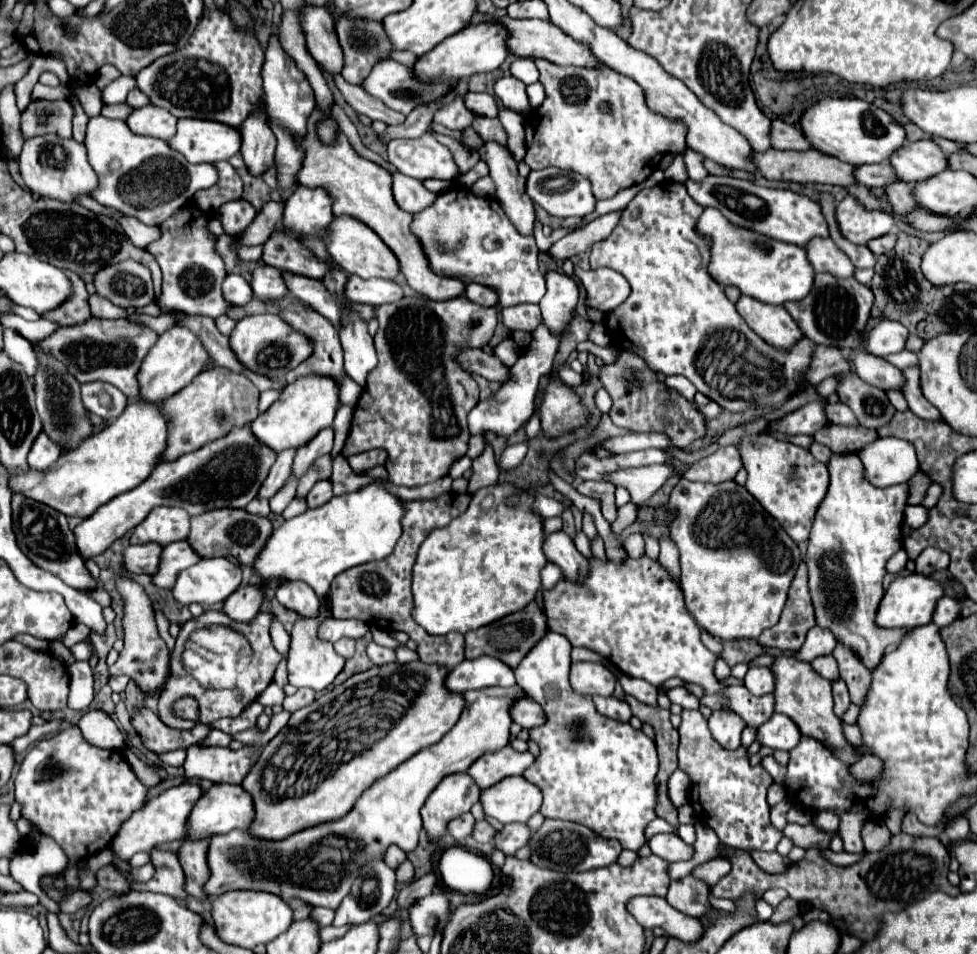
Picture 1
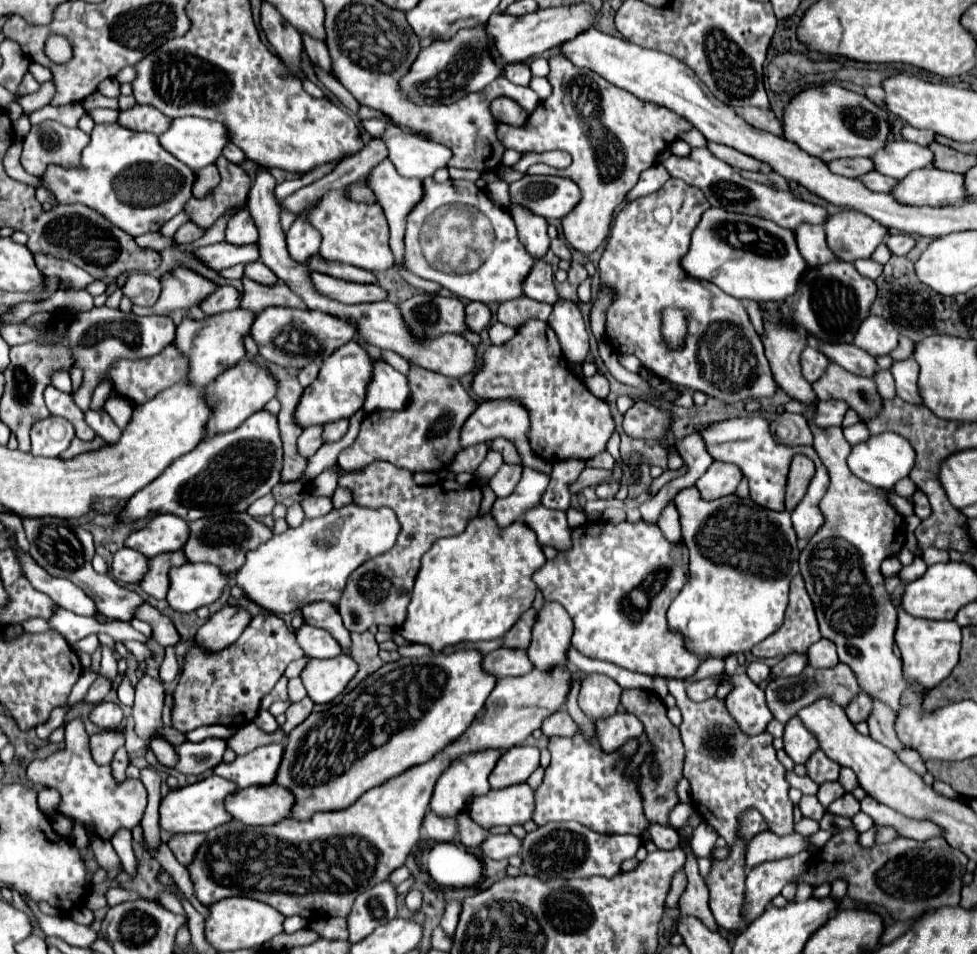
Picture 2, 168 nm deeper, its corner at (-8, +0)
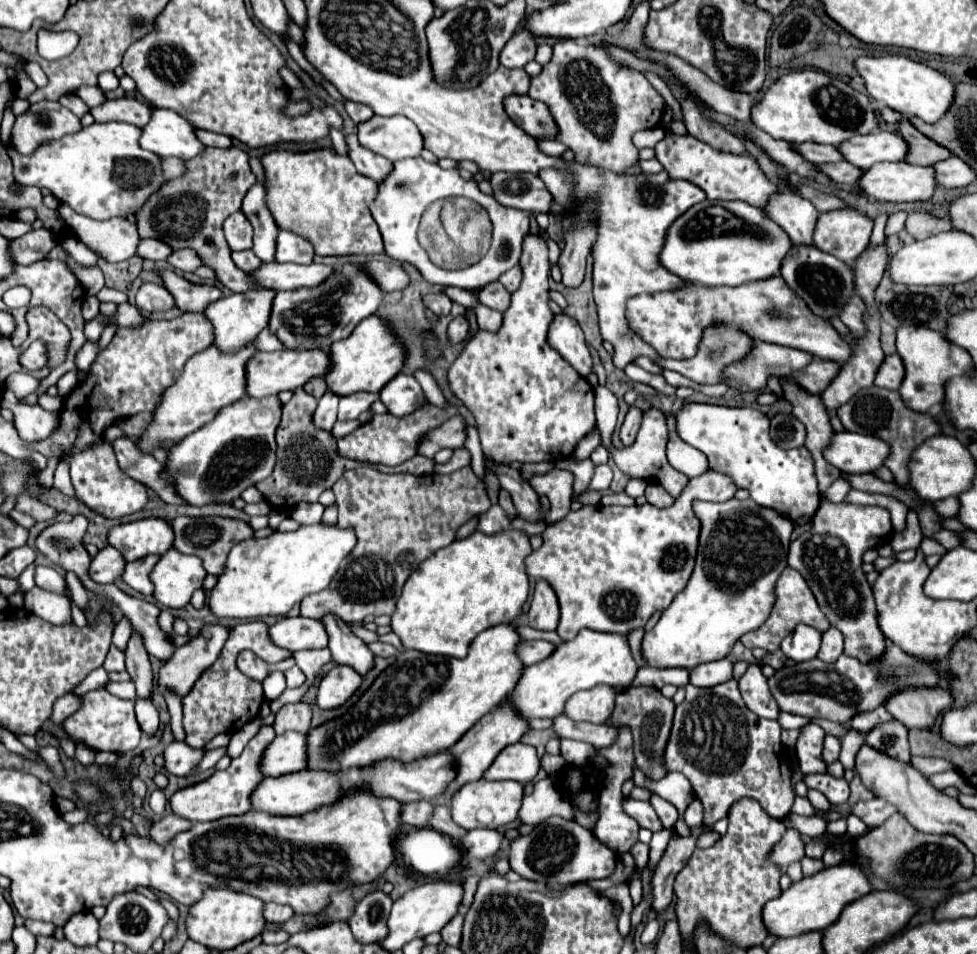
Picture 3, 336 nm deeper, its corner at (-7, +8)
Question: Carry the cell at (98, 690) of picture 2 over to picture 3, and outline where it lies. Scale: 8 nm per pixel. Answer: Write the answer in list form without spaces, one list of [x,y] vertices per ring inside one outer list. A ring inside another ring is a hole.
[[[67,693],[63,697],[59,697],[55,703],[53,703],[53,713],[51,713],[51,723],[55,725],[61,725],[69,715],[73,715],[77,711],[77,705],[79,705],[79,697],[75,697],[73,693]]]

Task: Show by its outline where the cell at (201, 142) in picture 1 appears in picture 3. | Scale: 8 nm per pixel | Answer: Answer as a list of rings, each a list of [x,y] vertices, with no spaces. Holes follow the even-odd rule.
[[[153,109],[151,121],[141,129],[139,145],[159,157],[191,159],[205,145],[195,137],[195,127],[171,109]]]

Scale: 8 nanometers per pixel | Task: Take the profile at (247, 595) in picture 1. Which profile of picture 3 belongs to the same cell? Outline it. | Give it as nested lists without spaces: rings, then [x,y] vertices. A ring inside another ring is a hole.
[[[205,625],[201,633],[187,645],[177,647],[173,657],[159,669],[157,683],[185,697],[201,673],[219,657],[229,631],[221,625]]]

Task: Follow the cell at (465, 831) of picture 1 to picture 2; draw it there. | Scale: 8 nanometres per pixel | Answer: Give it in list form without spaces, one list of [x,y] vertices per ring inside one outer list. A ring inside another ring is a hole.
[[[434,813],[426,815],[424,831],[432,841],[456,841],[458,837],[458,821],[454,817],[438,817]]]

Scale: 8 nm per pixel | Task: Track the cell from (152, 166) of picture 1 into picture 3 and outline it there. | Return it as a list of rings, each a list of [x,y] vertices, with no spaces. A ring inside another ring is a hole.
[[[93,123],[79,133],[43,141],[31,155],[21,155],[13,147],[7,153],[19,185],[49,189],[59,203],[67,203],[73,211],[93,219],[109,219],[125,217],[127,213],[135,215],[145,203],[145,197],[165,183],[161,159],[141,149],[137,137],[141,137],[141,129],[129,123]]]

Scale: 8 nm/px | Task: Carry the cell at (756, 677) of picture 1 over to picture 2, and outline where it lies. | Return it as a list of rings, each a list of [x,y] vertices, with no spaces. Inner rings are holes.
[[[790,653],[786,655],[782,661],[778,661],[770,673],[780,679],[780,677],[794,677],[798,673],[802,673],[802,669],[806,667],[806,655],[800,655],[800,653]]]

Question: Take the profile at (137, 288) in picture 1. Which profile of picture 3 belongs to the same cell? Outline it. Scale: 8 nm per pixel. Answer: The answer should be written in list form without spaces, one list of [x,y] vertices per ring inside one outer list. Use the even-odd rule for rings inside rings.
[[[143,283],[137,291],[137,307],[143,313],[155,313],[155,311],[169,311],[175,307],[173,295],[157,283]]]

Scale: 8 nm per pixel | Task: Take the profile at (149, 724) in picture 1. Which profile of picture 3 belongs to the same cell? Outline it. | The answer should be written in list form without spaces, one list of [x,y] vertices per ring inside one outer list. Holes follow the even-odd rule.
[[[133,631],[127,643],[125,663],[127,663],[127,673],[133,677],[133,683],[137,687],[137,697],[149,697],[149,691],[153,687],[153,673],[151,673],[149,655],[137,631]]]

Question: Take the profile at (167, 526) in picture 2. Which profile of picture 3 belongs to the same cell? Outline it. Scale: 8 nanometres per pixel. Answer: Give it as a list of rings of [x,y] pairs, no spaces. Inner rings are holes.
[[[141,519],[109,529],[107,543],[131,563],[147,555],[165,553],[173,545],[173,529],[163,519]]]

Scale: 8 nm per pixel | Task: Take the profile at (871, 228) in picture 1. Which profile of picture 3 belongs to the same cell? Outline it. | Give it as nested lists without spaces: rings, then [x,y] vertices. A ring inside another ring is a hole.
[[[855,209],[821,213],[813,233],[813,245],[851,265],[869,245],[873,221]]]

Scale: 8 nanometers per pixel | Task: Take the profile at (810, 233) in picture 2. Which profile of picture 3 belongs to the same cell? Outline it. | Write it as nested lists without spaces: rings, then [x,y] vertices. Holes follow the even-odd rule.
[[[775,193],[761,209],[765,211],[767,219],[775,221],[789,235],[793,243],[811,243],[813,225],[819,213],[807,199],[793,193]]]

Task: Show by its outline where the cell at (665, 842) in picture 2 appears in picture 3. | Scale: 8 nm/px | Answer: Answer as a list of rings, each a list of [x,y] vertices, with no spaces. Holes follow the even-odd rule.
[[[623,799],[623,811],[633,817],[639,827],[645,827],[649,831],[659,831],[663,829],[661,827],[661,821],[657,821],[657,815],[653,813],[653,807],[647,803],[647,801],[637,801],[637,799]]]

